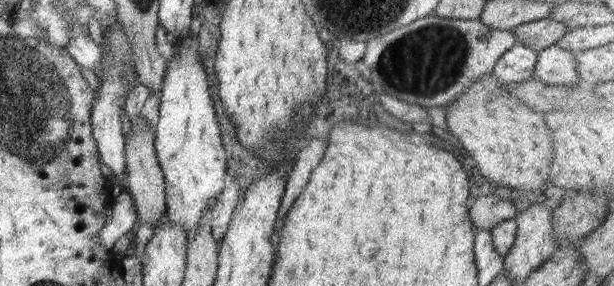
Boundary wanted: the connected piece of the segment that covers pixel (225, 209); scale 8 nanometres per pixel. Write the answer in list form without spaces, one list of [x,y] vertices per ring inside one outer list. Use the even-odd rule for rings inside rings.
[[[227,173],[224,191],[218,195],[218,199],[214,202],[214,206],[209,212],[210,220],[208,220],[212,225],[212,235],[218,243],[218,248],[220,248],[220,243],[222,243],[224,233],[228,229],[228,223],[232,219],[232,213],[234,213],[234,208],[240,196],[241,192],[237,178],[234,174]]]

